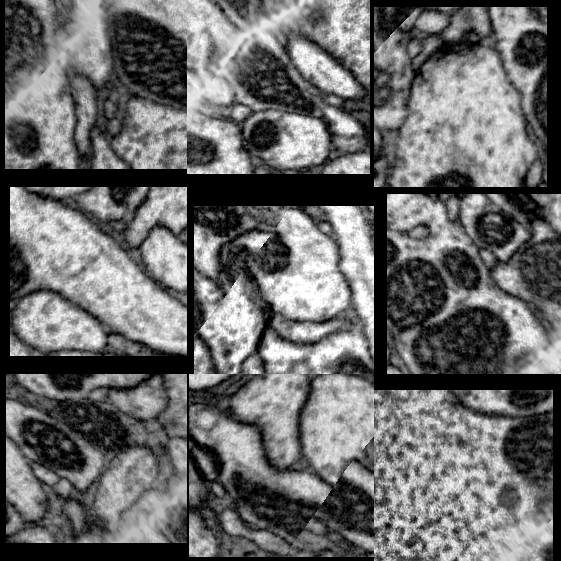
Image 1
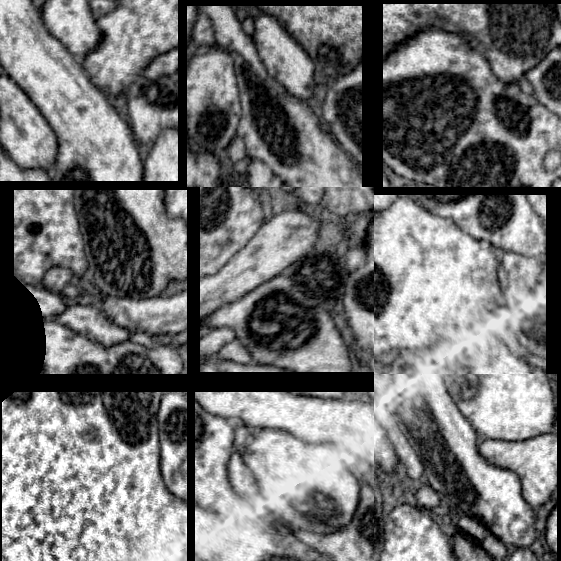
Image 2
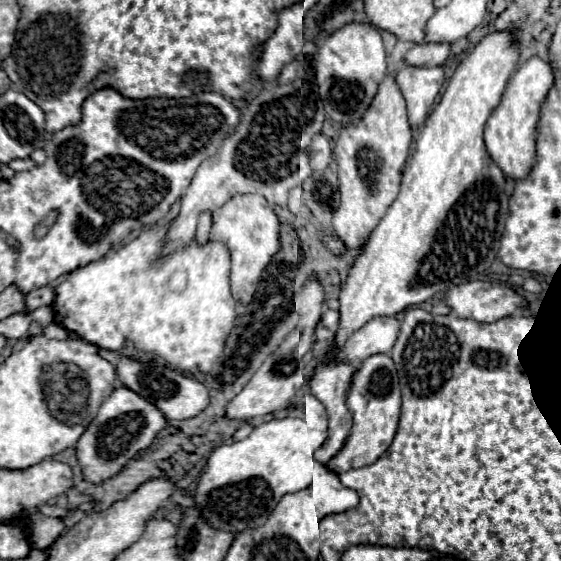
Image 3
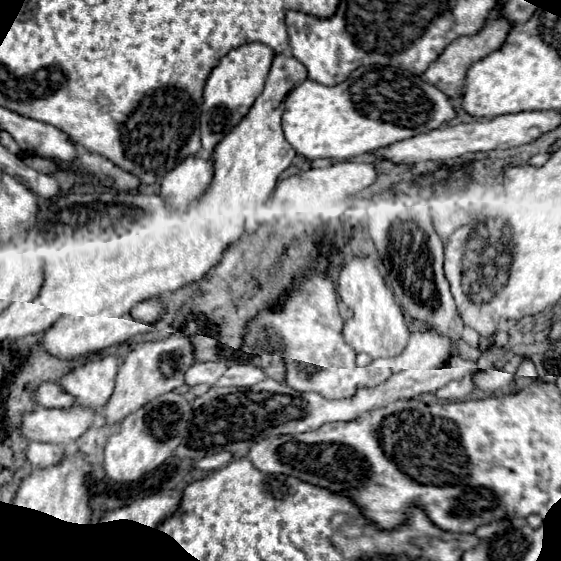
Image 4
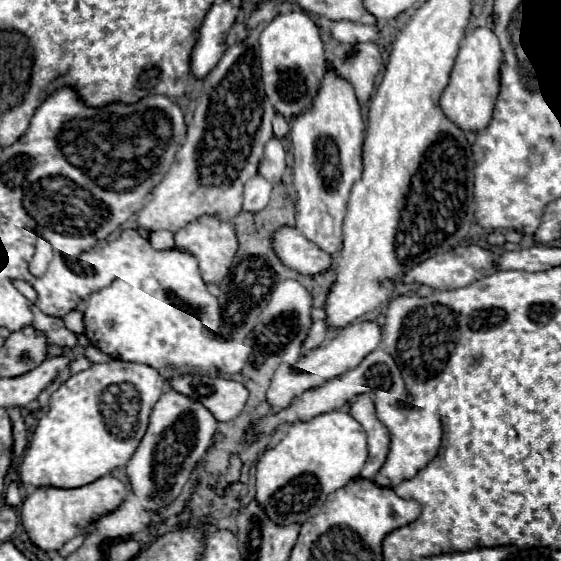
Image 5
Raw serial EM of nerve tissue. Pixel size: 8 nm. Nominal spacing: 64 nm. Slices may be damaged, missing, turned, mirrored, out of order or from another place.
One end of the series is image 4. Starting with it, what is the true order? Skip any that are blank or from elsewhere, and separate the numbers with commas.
4, 3, 5, 1, 2

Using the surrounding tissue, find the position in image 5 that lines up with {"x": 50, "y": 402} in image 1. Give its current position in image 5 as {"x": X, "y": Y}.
{"x": 229, "y": 326}

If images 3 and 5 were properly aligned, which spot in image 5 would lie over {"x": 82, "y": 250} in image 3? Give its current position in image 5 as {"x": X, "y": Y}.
{"x": 88, "y": 283}

